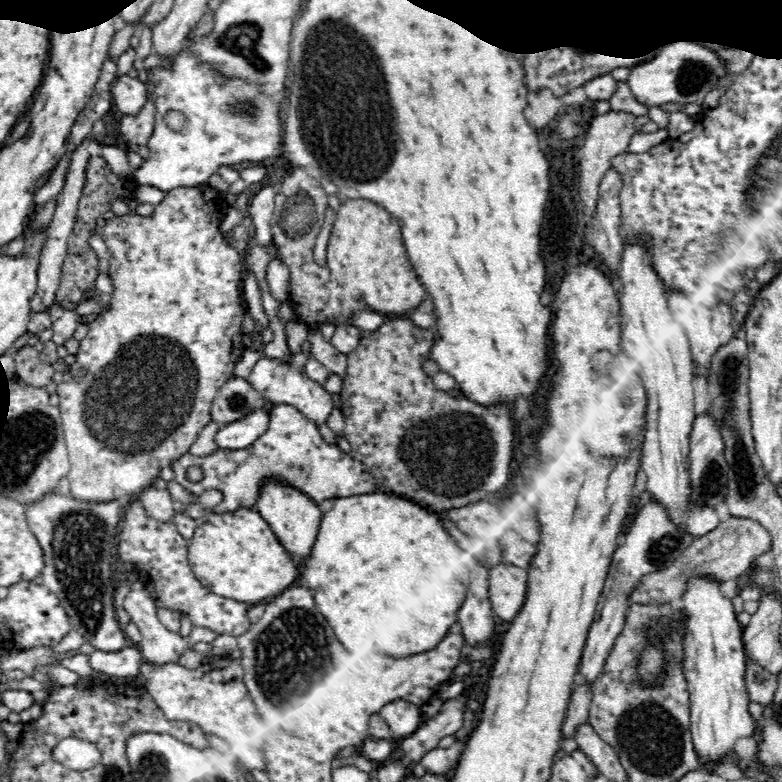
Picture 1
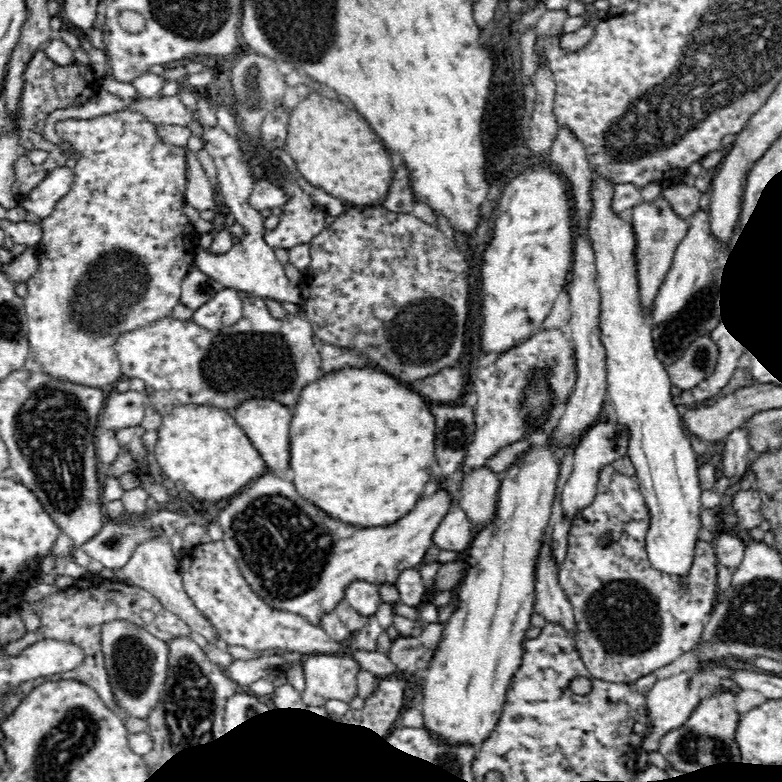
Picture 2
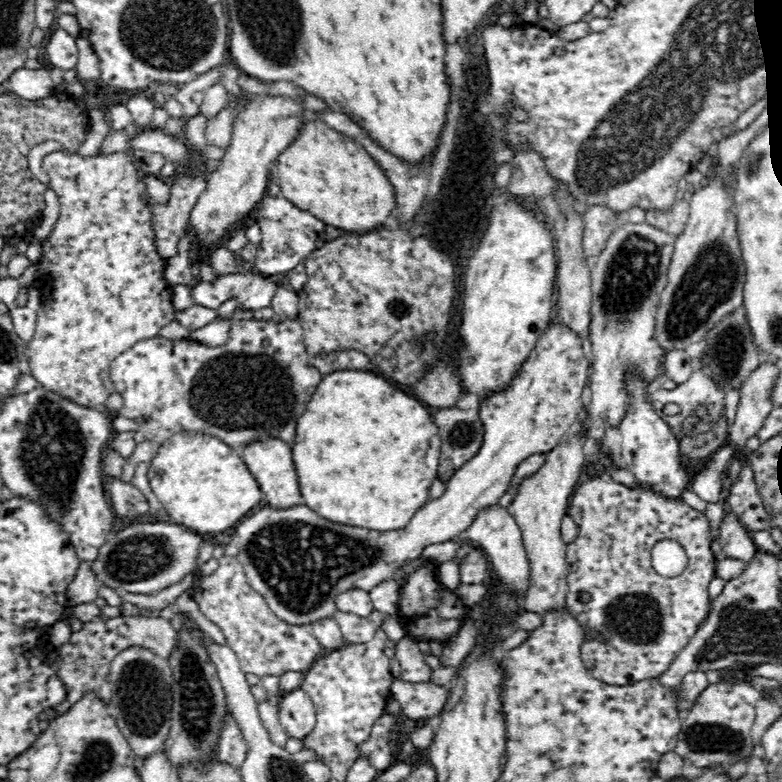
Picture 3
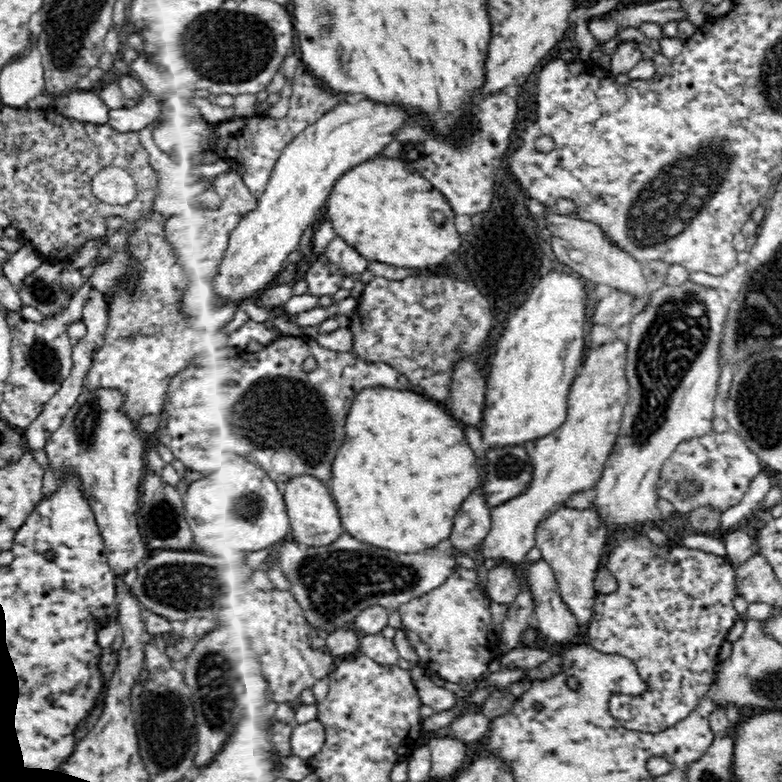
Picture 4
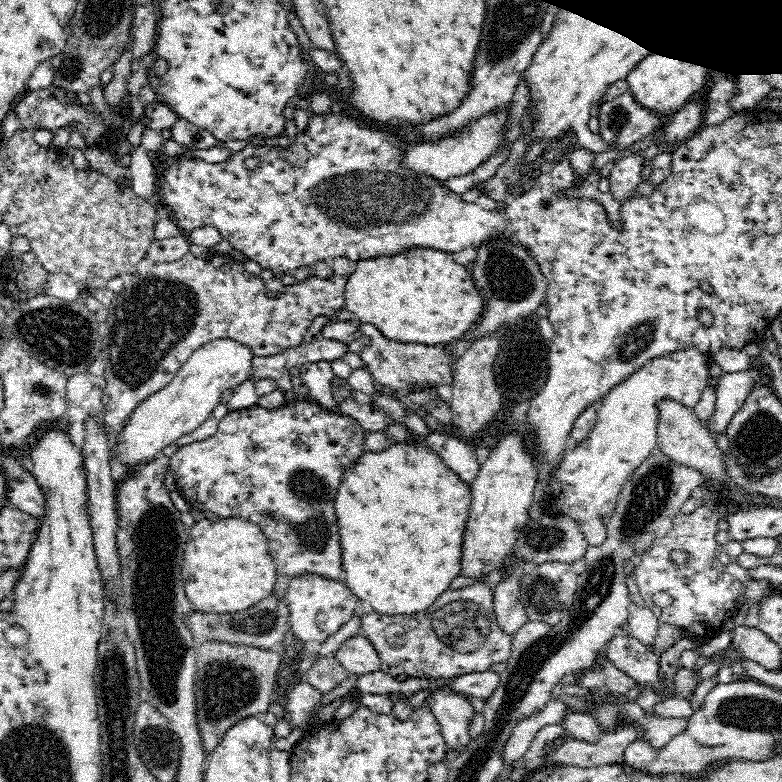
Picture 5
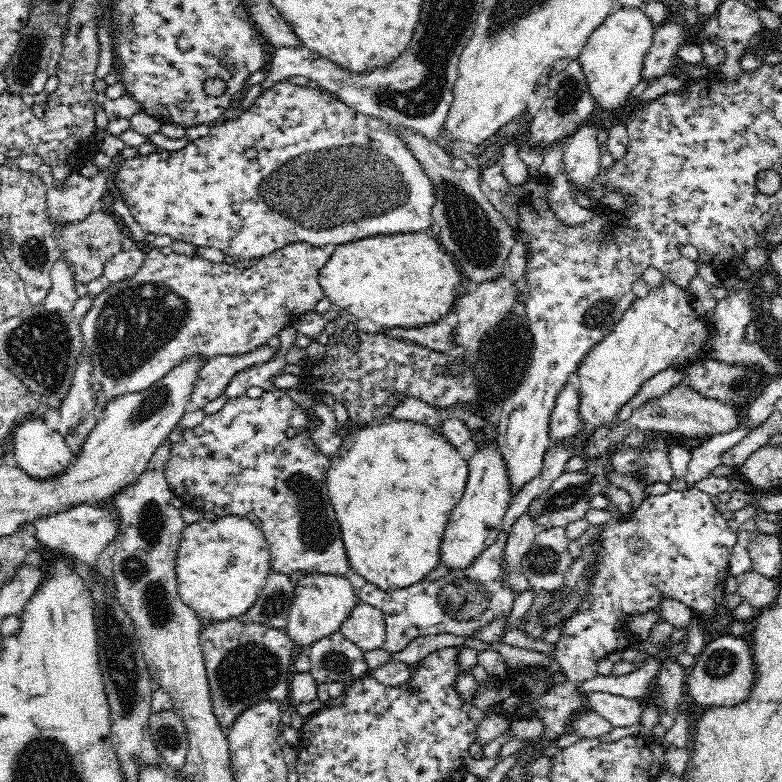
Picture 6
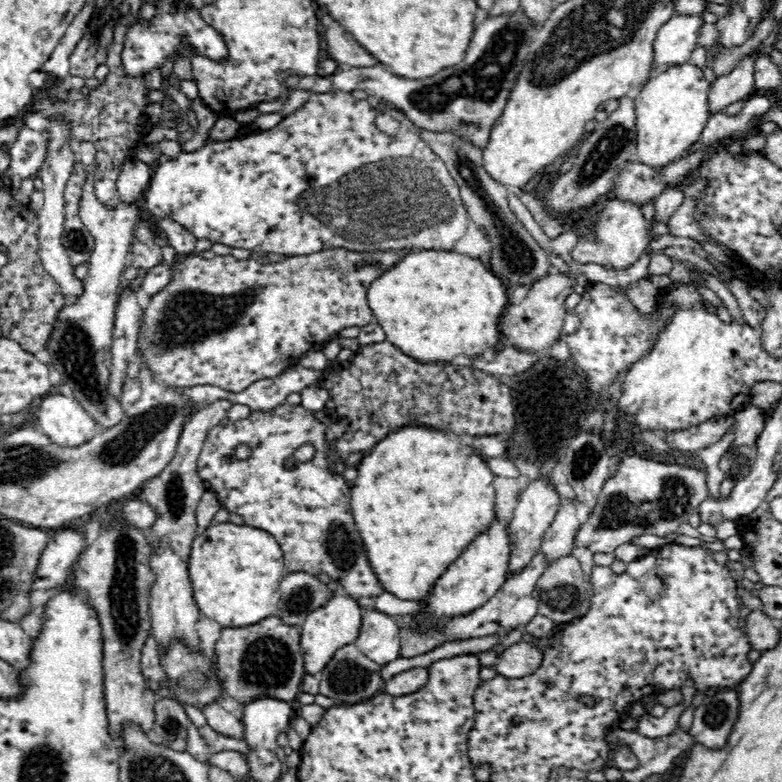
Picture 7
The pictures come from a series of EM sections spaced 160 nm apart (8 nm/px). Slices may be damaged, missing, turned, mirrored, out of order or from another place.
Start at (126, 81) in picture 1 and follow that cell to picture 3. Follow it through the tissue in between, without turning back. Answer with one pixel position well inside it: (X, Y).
(63, 54)

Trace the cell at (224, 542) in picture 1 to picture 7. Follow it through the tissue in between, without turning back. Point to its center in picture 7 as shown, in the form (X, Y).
(236, 573)

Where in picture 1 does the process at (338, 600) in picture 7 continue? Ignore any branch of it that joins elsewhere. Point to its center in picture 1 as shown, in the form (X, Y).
(296, 520)

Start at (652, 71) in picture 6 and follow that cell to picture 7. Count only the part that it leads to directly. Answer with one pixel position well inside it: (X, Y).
(735, 86)

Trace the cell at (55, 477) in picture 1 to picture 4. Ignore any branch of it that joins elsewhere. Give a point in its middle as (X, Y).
(41, 353)

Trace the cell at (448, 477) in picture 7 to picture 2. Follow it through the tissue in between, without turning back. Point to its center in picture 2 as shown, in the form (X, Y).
(360, 443)

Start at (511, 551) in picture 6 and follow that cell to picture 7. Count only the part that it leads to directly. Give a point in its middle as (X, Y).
(558, 543)

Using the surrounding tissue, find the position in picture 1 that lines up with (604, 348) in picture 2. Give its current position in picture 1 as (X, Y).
(648, 470)

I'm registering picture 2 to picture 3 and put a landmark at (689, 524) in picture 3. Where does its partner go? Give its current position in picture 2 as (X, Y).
(689, 525)

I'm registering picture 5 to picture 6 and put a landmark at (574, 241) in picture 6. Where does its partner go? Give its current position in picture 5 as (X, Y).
(607, 280)

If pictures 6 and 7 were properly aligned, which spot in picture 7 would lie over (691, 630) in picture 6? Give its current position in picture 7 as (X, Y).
(698, 670)

